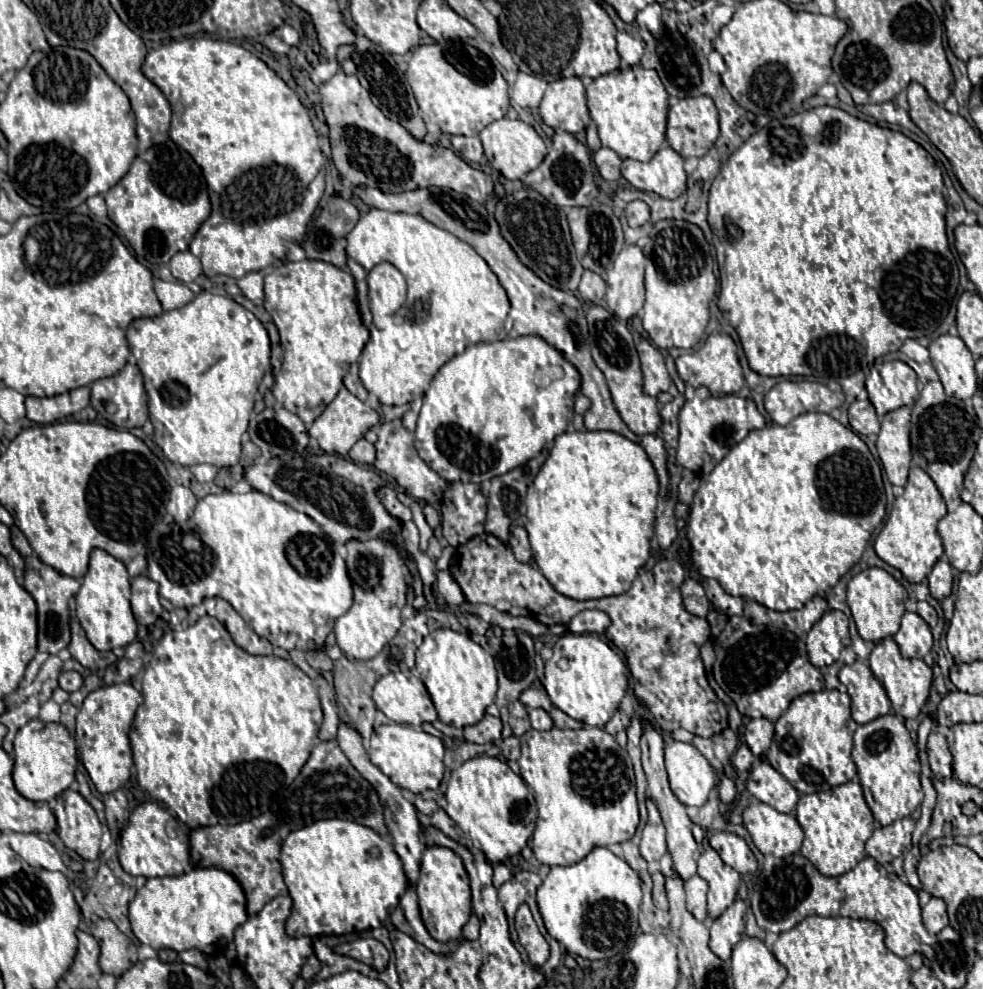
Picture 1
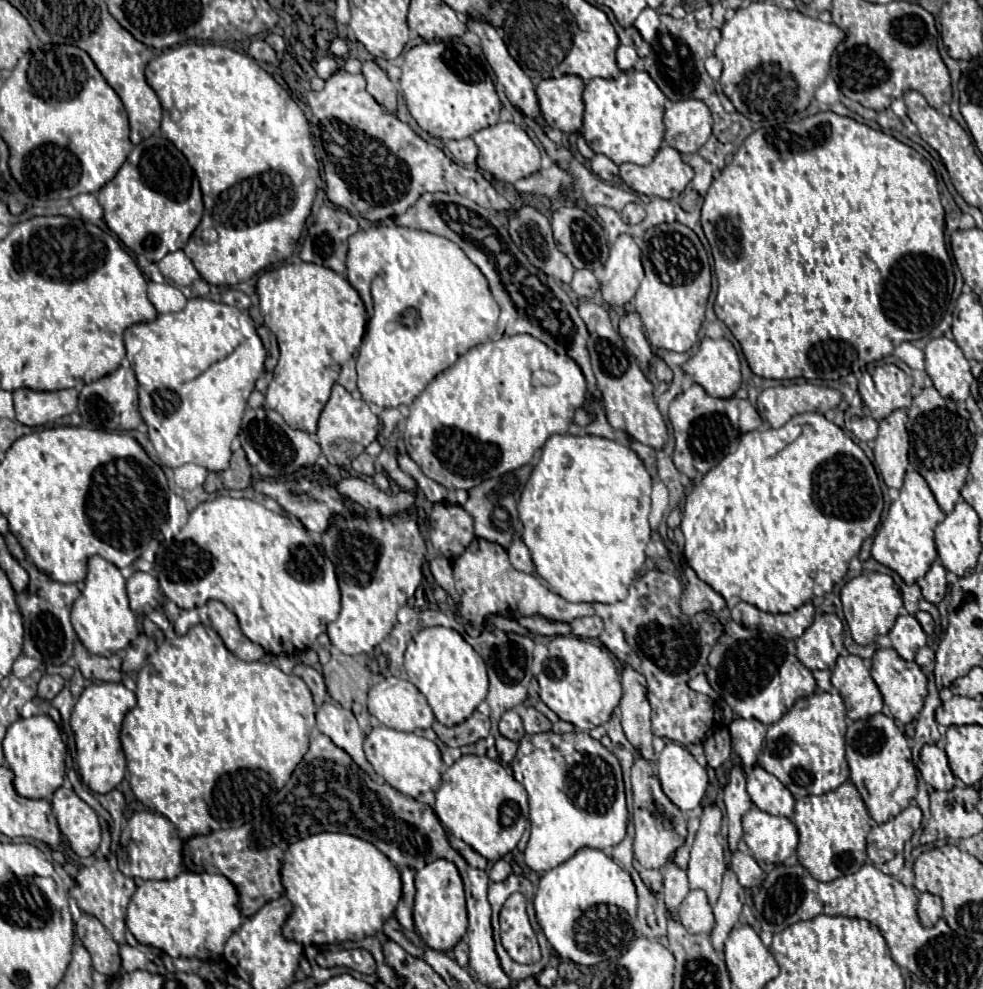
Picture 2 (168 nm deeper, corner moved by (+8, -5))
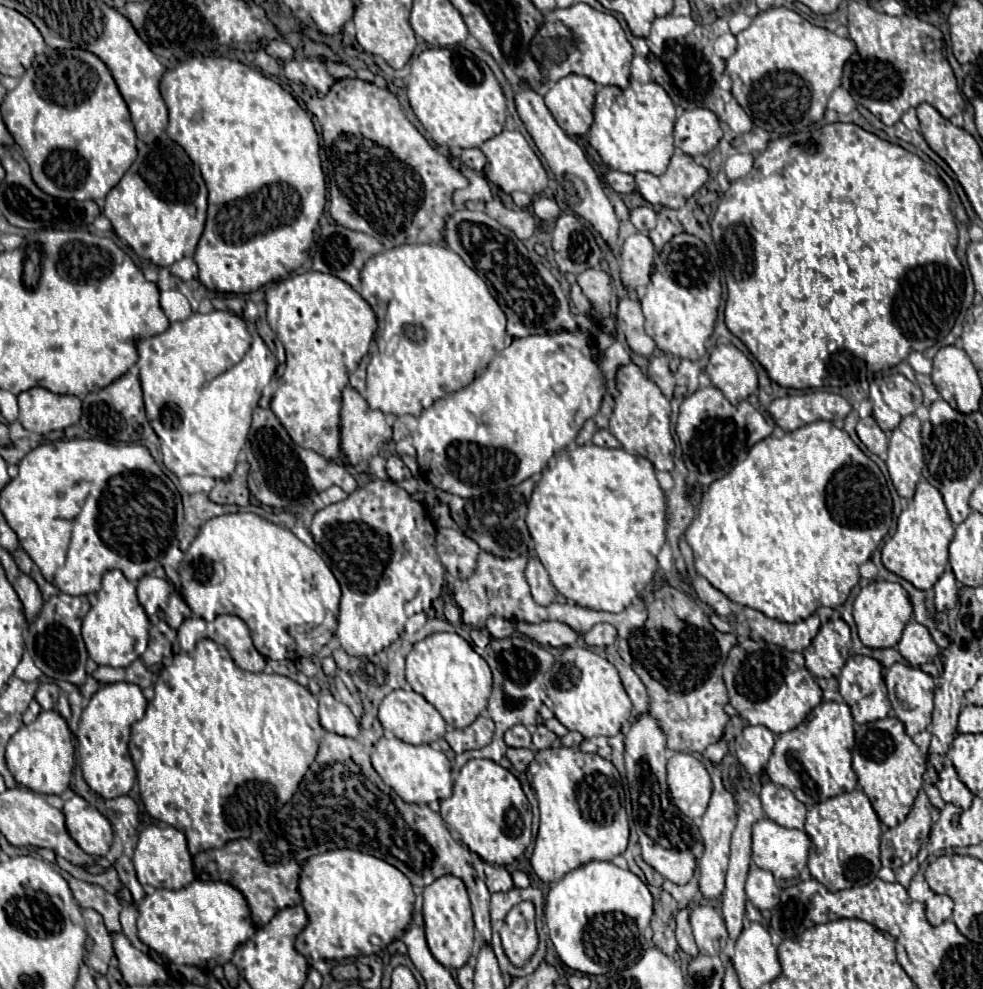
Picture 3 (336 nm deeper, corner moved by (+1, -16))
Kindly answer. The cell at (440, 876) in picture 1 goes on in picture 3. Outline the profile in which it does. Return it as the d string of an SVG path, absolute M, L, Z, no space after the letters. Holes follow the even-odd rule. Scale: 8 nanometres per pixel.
M446 874L424 888L424 924L432 956L446 968L462 968L474 948L474 920L466 886L460 878Z

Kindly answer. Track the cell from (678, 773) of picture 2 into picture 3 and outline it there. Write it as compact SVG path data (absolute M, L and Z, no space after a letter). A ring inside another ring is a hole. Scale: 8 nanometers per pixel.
M676 752L666 768L668 788L678 810L688 818L700 818L712 796L712 780L706 768L684 752Z

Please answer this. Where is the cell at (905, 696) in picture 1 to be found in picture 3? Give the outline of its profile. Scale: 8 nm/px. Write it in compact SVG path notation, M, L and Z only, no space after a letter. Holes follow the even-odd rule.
M892 664L884 676L894 714L902 720L906 734L914 736L932 720L934 680L930 674L908 664Z

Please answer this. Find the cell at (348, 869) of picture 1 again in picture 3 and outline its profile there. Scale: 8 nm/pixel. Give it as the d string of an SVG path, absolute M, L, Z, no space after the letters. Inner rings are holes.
M348 848L310 856L302 866L298 892L308 914L308 925L297 936L295 948L314 960L378 954L404 934L414 910L412 884L398 868Z

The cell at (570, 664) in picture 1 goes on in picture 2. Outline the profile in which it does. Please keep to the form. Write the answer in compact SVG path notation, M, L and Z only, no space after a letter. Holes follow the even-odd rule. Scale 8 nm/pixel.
M559 635L549 641L549 655L543 661L543 671L537 675L541 701L555 711L563 721L575 725L575 729L589 731L609 721L613 709L621 701L621 677L607 651L591 641L583 641L575 635Z

